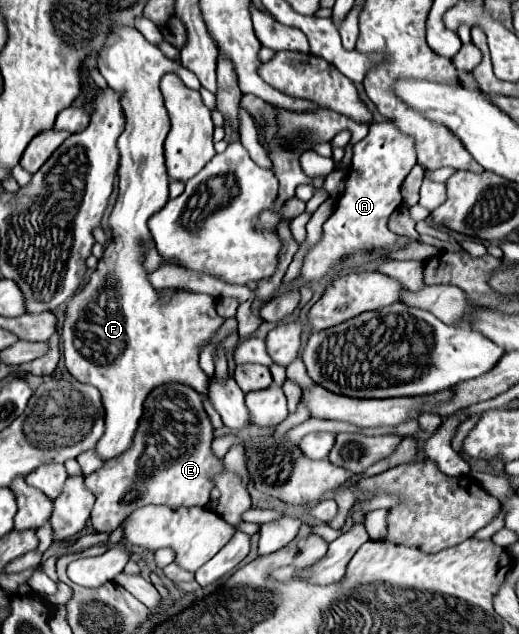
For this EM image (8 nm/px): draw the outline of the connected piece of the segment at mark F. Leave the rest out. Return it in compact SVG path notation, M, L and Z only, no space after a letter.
M115 29L115 33L111 33L111 37L107 37L107 45L103 45L103 49L97 53L97 67L99 67L99 73L105 77L105 81L109 83L109 87L115 87L117 91L123 93L123 111L125 111L125 117L127 117L127 125L125 125L125 131L121 133L119 137L119 153L121 153L121 165L119 165L119 195L117 195L117 201L113 205L113 211L109 213L107 217L107 225L111 229L111 243L105 247L103 251L103 259L99 261L97 269L91 273L89 281L83 285L83 289L79 289L79 293L75 293L75 297L71 297L71 301L67 303L65 307L65 321L63 321L63 327L61 327L61 339L63 339L63 361L65 361L65 367L67 371L73 375L73 379L77 379L79 383L85 383L85 385L93 385L95 389L99 389L101 393L101 401L103 401L103 407L105 407L105 433L103 437L99 439L97 443L97 453L101 455L101 459L111 459L111 457L117 457L119 453L127 451L133 443L133 435L135 435L135 429L137 429L137 423L141 419L141 413L143 413L143 401L147 399L147 395L151 393L151 389L155 389L157 385L163 385L163 383L185 383L189 387L193 387L197 393L205 395L207 393L207 387L209 387L209 377L199 369L199 347L205 345L213 333L223 325L223 319L217 315L215 311L215 297L211 295L205 295L205 293L187 293L187 291L173 291L173 297L171 301L167 301L167 305L163 305L163 301L159 301L159 297L163 293L169 293L169 289L165 291L159 291L159 289L153 289L151 281L147 279L147 269L143 267L143 255L147 251L147 243L151 241L151 233L149 233L149 227L147 227L147 221L153 213L157 213L169 199L169 175L167 175L167 169L165 169L165 157L163 157L163 141L169 133L169 115L167 115L167 109L163 105L163 95L161 95L161 89L159 89L159 81L165 73L174 71L183 83L190 89L199 90L201 88L200 81L197 76L171 59L167 59L155 45L151 45L137 29Z

